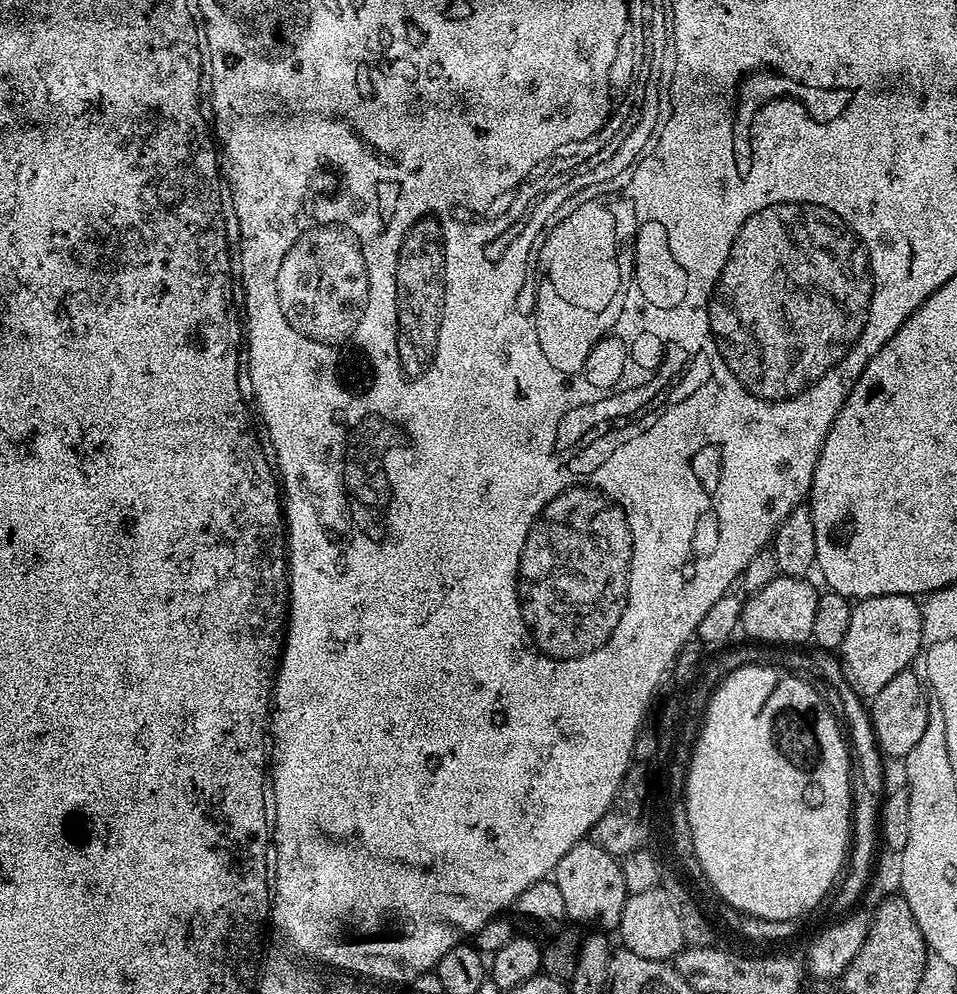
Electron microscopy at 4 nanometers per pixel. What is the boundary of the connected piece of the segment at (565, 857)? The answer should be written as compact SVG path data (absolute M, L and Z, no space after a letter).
M585 838L562 854L562 862L558 862L554 879L566 905L566 917L573 925L589 924L587 927L592 930L619 929L622 910L630 894L626 890L617 857Z

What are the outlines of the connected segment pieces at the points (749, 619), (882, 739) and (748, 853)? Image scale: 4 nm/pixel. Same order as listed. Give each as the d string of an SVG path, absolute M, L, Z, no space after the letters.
M776 576L762 590L751 593L744 600L744 613L740 616L743 635L748 635L752 642L763 642L768 646L804 646L812 639L814 630L814 610L818 610L820 592L811 584L811 579L799 576Z
M915 671L899 672L870 697L870 719L872 732L876 735L876 747L885 757L903 761L922 742L930 719L930 696L924 687L924 681Z
M747 664L747 665L746 665L746 666L742 666L742 667L741 667L741 668L739 668L739 669L738 669L738 670L734 670L734 671L733 671L733 672L732 672L732 673L731 673L731 674L729 674L729 676L726 676L726 677L724 677L724 680L723 680L723 682L721 682L721 684L720 684L720 685L718 685L718 686L717 686L717 688L716 688L716 689L715 689L715 690L713 690L713 692L712 692L712 694L711 694L711 696L710 696L710 698L709 698L709 702L708 702L708 707L707 707L707 708L705 708L705 709L704 709L704 714L703 714L703 717L702 717L702 723L701 723L701 724L700 724L700 725L699 725L699 736L698 736L698 737L696 737L696 740L695 740L695 743L694 743L694 745L692 745L692 760L691 760L691 761L690 761L690 762L689 762L689 768L688 768L688 777L687 777L687 778L685 778L685 782L684 782L684 785L683 785L683 787L682 787L682 793L684 793L684 797L682 797L682 803L683 803L683 806L684 806L684 809L685 809L685 810L686 810L686 814L687 814L687 815L688 815L688 821L689 821L689 822L690 822L690 834L691 834L691 835L692 835L692 838L693 838L693 842L694 842L694 852L695 852L695 853L696 853L696 855L697 855L697 860L698 860L698 862L700 862L700 863L701 863L701 870L702 870L702 872L703 872L703 879L704 879L704 880L705 880L705 881L707 881L707 882L708 882L708 880L709 880L709 882L710 882L710 883L712 883L712 888L713 888L713 890L714 890L714 891L716 891L716 892L717 892L717 894L718 894L718 895L720 895L720 896L721 896L721 898L722 898L722 899L724 899L724 900L725 900L725 902L726 902L726 903L728 903L728 904L729 904L729 906L730 906L730 907L732 907L732 908L737 908L737 910L738 910L738 911L740 911L740 914L743 914L743 915L744 915L744 916L757 916L757 917L758 917L758 918L766 918L766 919L796 919L796 920L800 920L800 919L801 919L801 918L804 918L804 915L806 915L806 914L807 914L807 912L812 912L812 911L814 911L814 910L815 910L815 908L816 908L816 907L818 907L818 906L819 906L819 904L820 904L820 903L822 903L822 902L823 902L823 900L824 900L824 899L826 899L826 898L827 898L827 896L828 896L828 891L830 891L830 890L831 890L831 888L832 888L832 883L834 883L834 882L835 882L835 880L836 880L836 883L837 883L837 880L838 880L838 877L839 877L839 876L840 876L840 875L841 875L841 872L842 872L842 869L843 869L843 868L844 868L844 867L845 867L845 864L846 864L846 861L847 861L847 859L848 859L848 857L849 857L849 855L850 855L850 841L851 841L851 839L852 839L852 805L853 805L853 803L854 803L854 776L853 776L853 773L852 773L852 776L851 776L851 774L850 774L850 773L848 773L848 760L849 760L849 764L850 764L850 744L849 744L849 741L848 741L848 740L847 740L847 739L846 739L846 736L845 736L845 733L844 733L844 732L843 732L843 731L842 731L842 728L841 728L841 732L842 732L842 733L840 733L840 728L839 728L839 726L838 726L838 725L836 725L836 720L835 720L835 718L834 718L834 717L832 717L832 712L831 712L831 710L830 710L830 709L828 709L828 708L827 708L827 706L826 706L826 705L824 705L824 700L823 700L823 698L822 698L822 697L820 697L820 696L819 696L819 694L818 694L818 693L816 693L816 688L815 688L815 687L816 687L816 686L817 686L817 685L816 685L816 684L815 684L815 683L812 683L812 682L809 682L809 681L807 681L807 680L803 680L803 679L802 679L802 678L798 678L798 677L797 677L797 676L795 676L795 674L793 674L793 673L792 673L792 672L785 672L785 671L784 671L784 669L783 669L783 668L774 668L774 667L772 667L772 665L771 665L771 664Z

